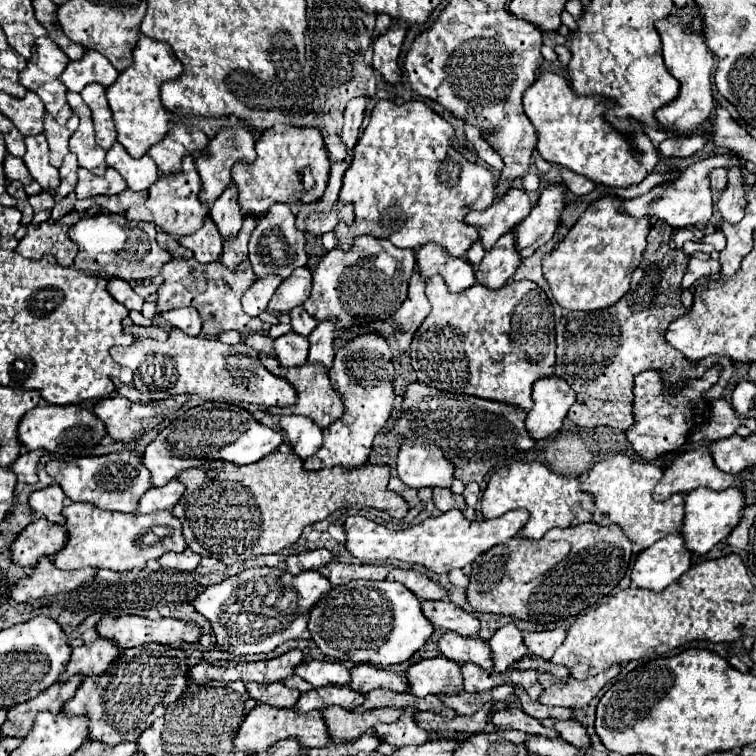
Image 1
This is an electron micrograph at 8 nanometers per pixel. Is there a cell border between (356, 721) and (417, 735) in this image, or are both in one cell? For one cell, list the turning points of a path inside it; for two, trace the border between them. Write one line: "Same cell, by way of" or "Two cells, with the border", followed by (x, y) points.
Two cells, with the border (373, 732), (377, 724), (393, 723), (397, 720), (400, 720), (400, 717), (404, 714), (404, 709)

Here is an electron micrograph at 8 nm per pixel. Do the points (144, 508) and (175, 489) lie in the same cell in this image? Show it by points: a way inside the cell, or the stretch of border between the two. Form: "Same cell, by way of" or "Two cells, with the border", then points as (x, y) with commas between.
Same cell, by way of (158, 497)

